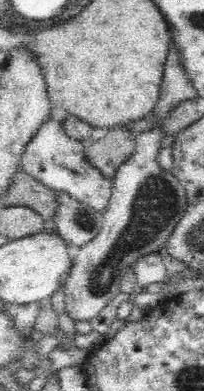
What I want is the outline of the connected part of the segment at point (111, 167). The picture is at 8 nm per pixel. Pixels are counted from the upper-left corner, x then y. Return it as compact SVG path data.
M114 127L107 135L97 141L83 145L86 165L100 171L102 177L112 181L117 170L134 154L137 147L135 135Z

